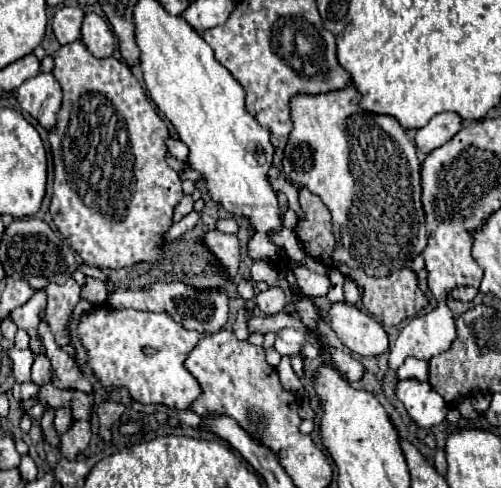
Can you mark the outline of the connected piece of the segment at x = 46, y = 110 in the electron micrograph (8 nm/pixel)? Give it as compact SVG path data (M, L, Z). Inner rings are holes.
M40 73L24 81L16 89L16 99L20 107L30 113L44 129L56 125L56 115L62 101L62 89L52 73Z

